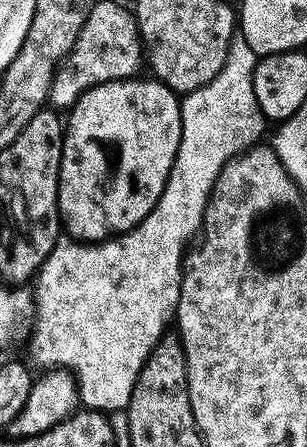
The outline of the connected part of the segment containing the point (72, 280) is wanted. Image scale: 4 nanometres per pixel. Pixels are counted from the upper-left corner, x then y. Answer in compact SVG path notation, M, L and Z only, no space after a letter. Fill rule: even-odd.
M235 34L231 38L231 46L227 50L227 62L223 62L223 70L219 70L219 74L215 74L215 78L211 78L211 82L207 82L207 86L199 86L199 90L186 92L180 97L181 141L179 142L179 150L175 154L175 162L171 166L171 174L167 178L163 194L159 198L159 202L155 202L151 214L147 214L147 218L143 218L143 222L139 222L129 232L122 232L100 242L78 242L72 238L62 238L58 240L56 246L51 250L49 257L41 264L41 270L35 277L35 285L37 284L37 292L35 291L35 319L31 324L33 356L39 363L46 364L44 366L46 369L63 368L72 372L77 378L77 395L80 403L86 409L96 410L106 414L128 409L129 403L131 402L131 394L135 390L135 382L139 378L139 374L143 370L143 366L151 350L166 333L168 328L165 327L168 324L170 327L171 321L174 319L177 311L177 303L179 302L179 294L181 293L183 253L190 247L189 239L192 236L194 239L200 233L205 223L205 207L209 204L209 196L213 193L215 182L225 168L225 165L233 157L240 156L242 152L248 152L250 148L254 147L260 141L257 139L264 134L265 127L267 127L266 118L259 110L259 102L255 98L255 86L253 85L253 75L255 74L255 66L257 65L258 59L257 52L251 50L251 46L247 46L247 42L243 37Z

